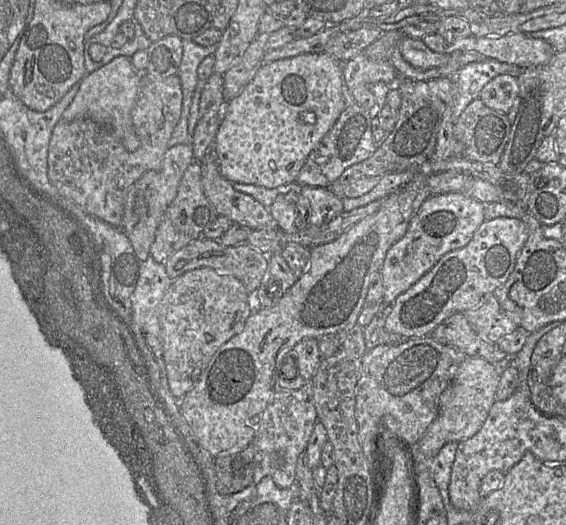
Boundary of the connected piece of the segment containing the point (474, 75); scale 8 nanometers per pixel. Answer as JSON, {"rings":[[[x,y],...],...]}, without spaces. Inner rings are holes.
{"rings":[[[486,58],[463,66],[455,75],[455,99],[452,122],[457,122],[465,108],[479,98],[484,86],[501,74],[517,76],[522,69],[516,65]]]}

